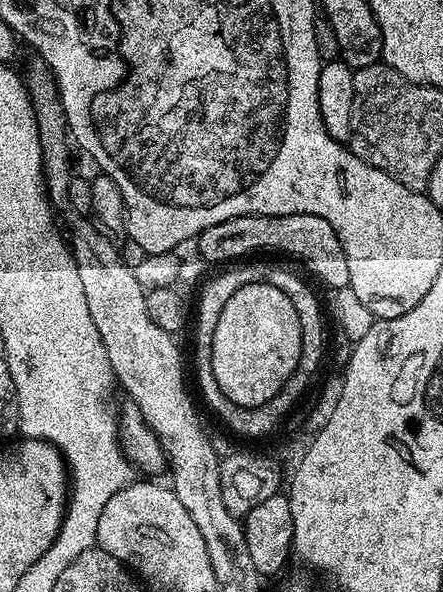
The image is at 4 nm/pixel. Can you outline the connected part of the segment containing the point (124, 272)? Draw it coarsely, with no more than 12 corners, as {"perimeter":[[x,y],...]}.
{"perimeter":[[73,214],[71,249],[114,379],[161,430],[199,414],[174,335],[114,239]]}

